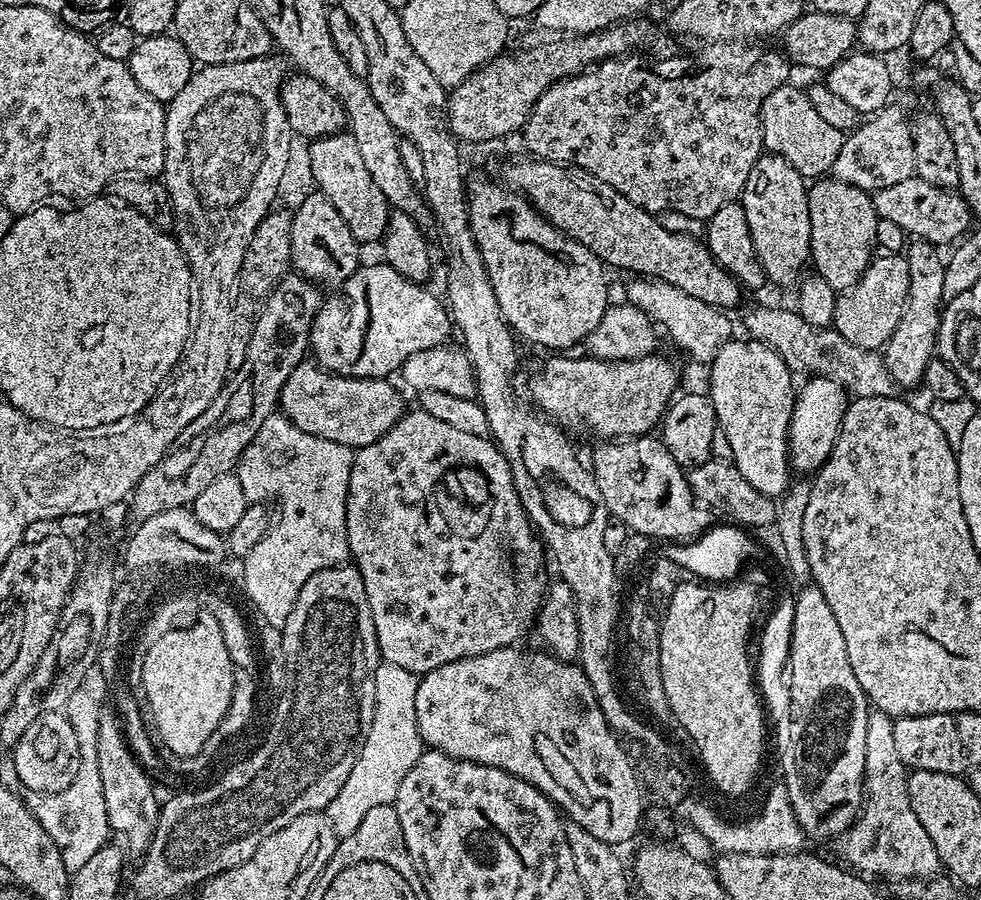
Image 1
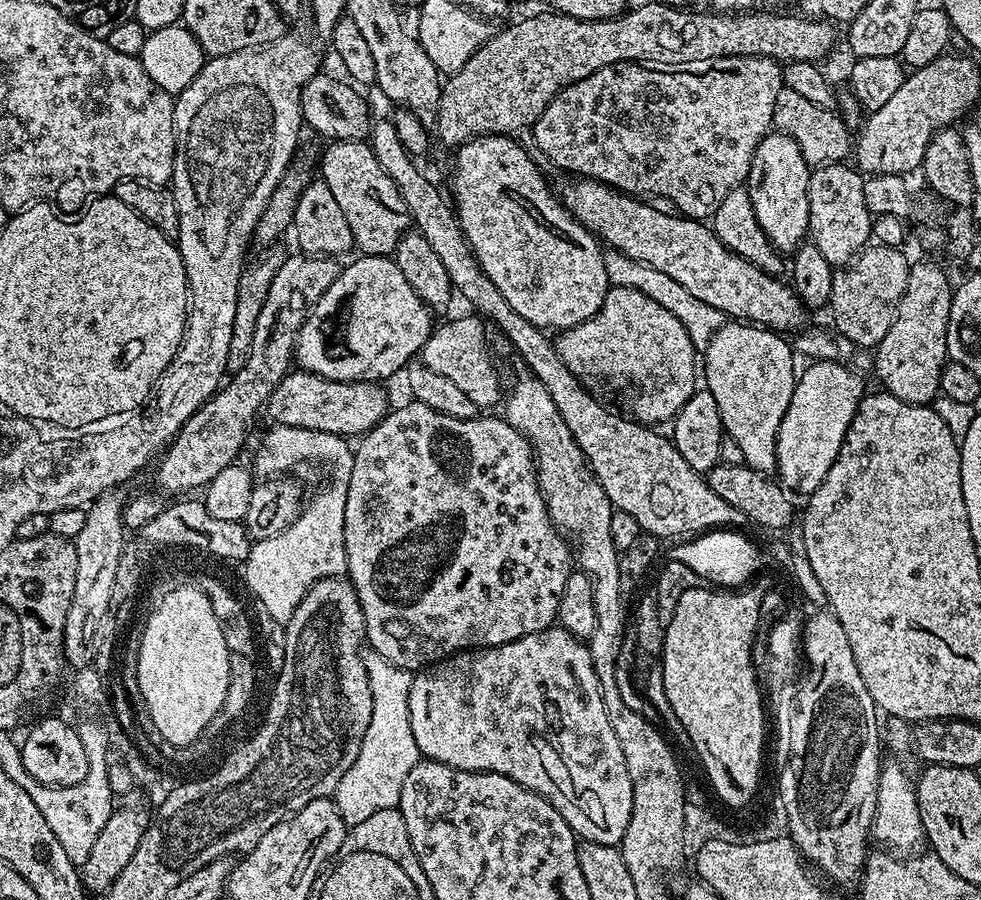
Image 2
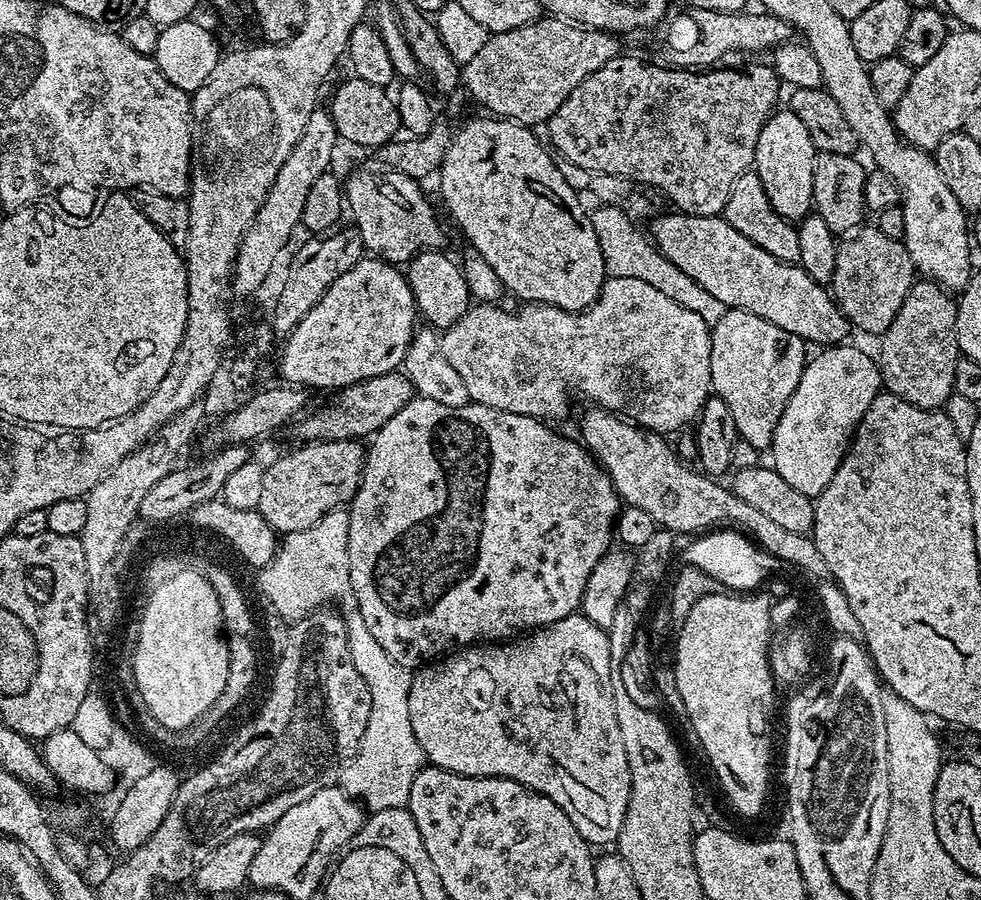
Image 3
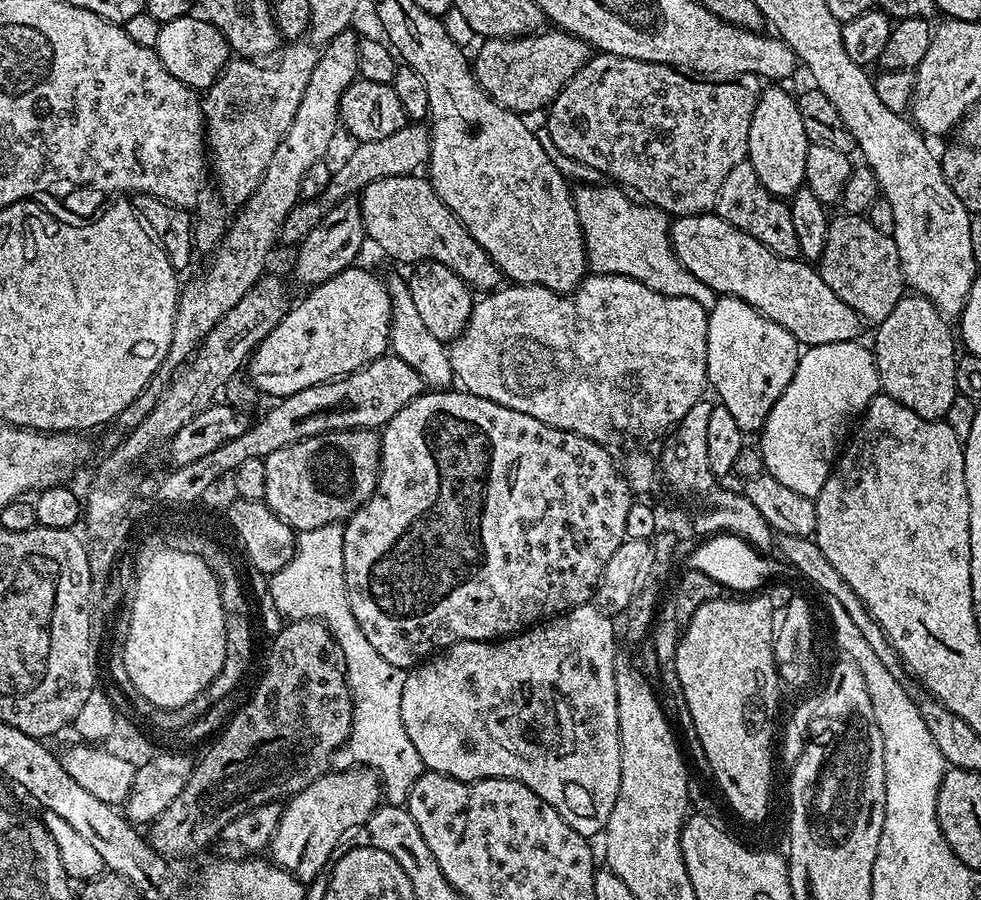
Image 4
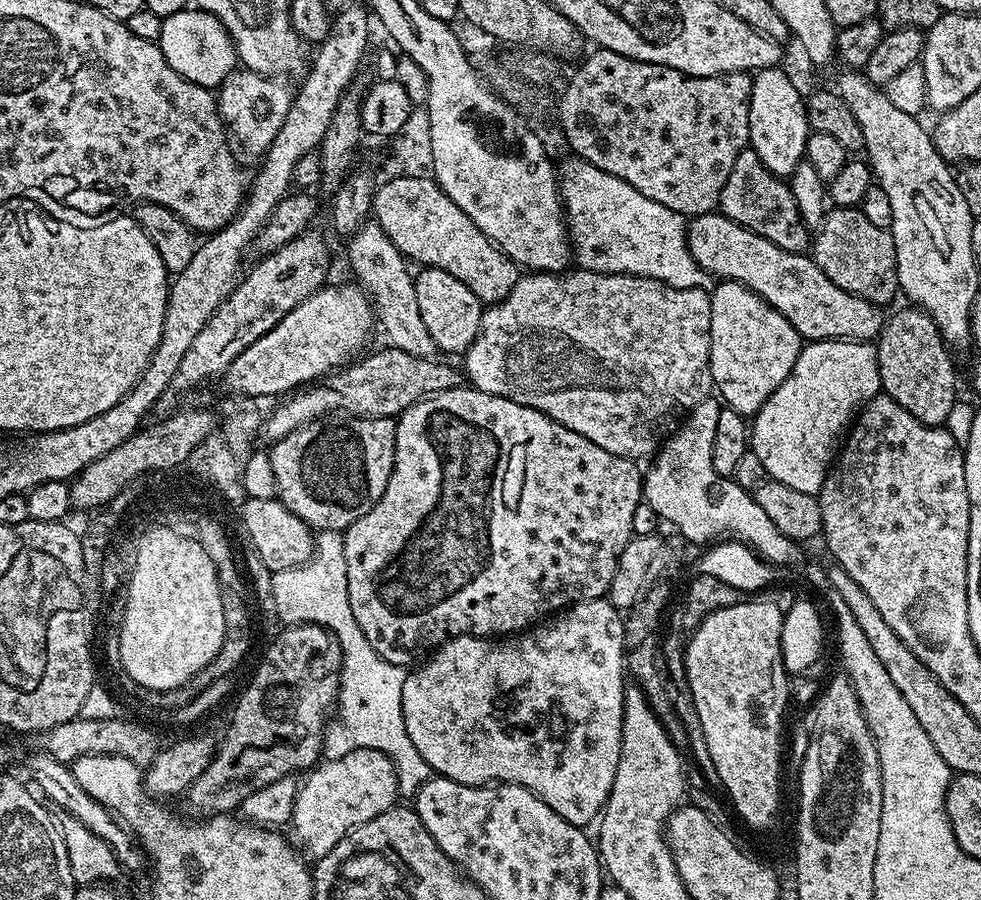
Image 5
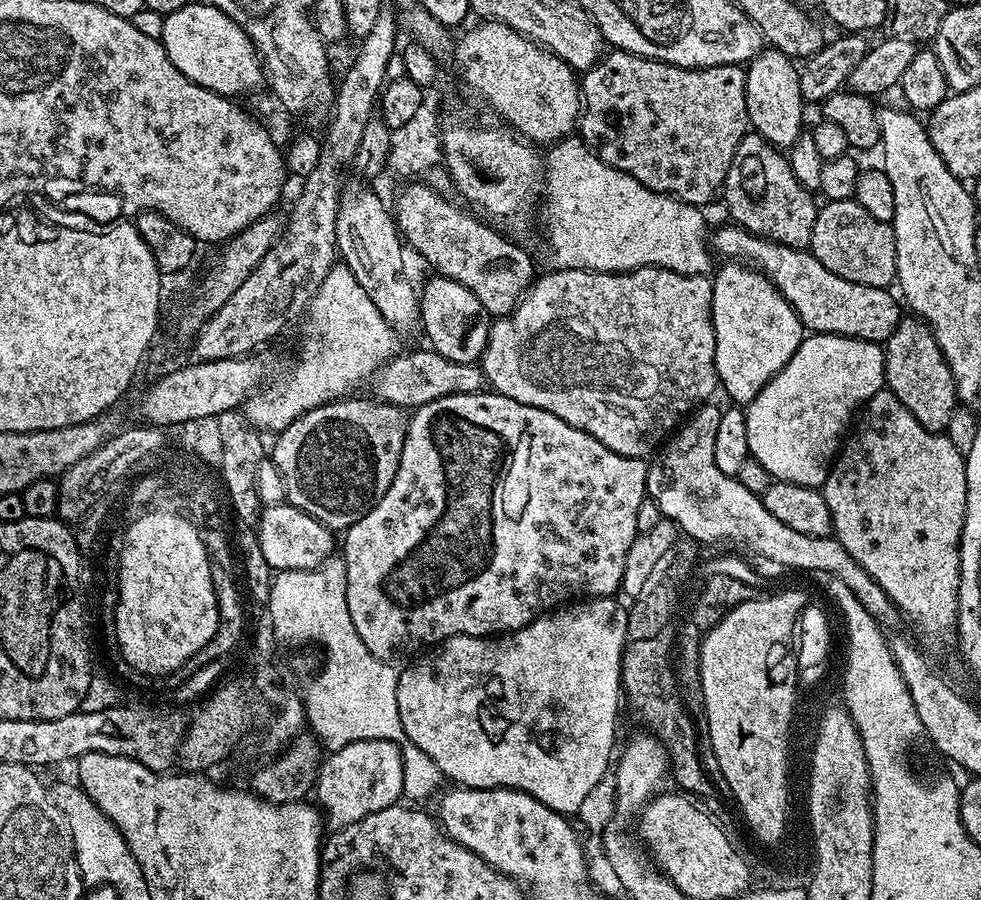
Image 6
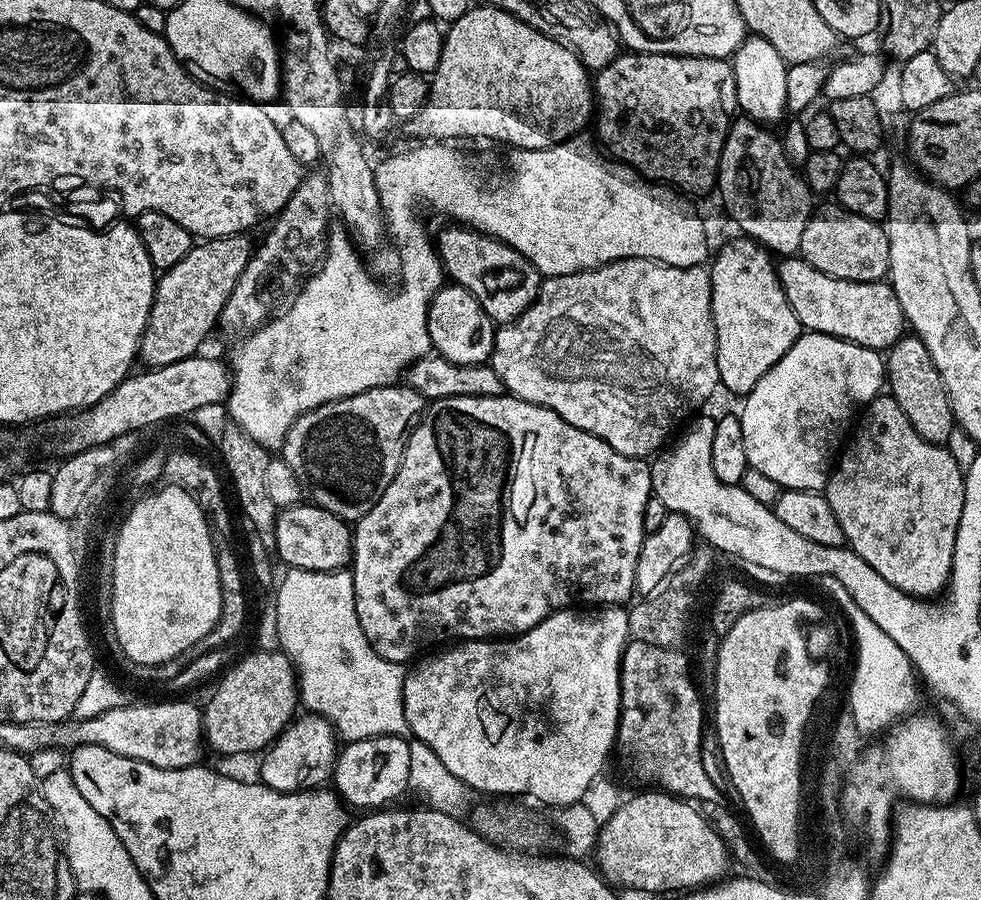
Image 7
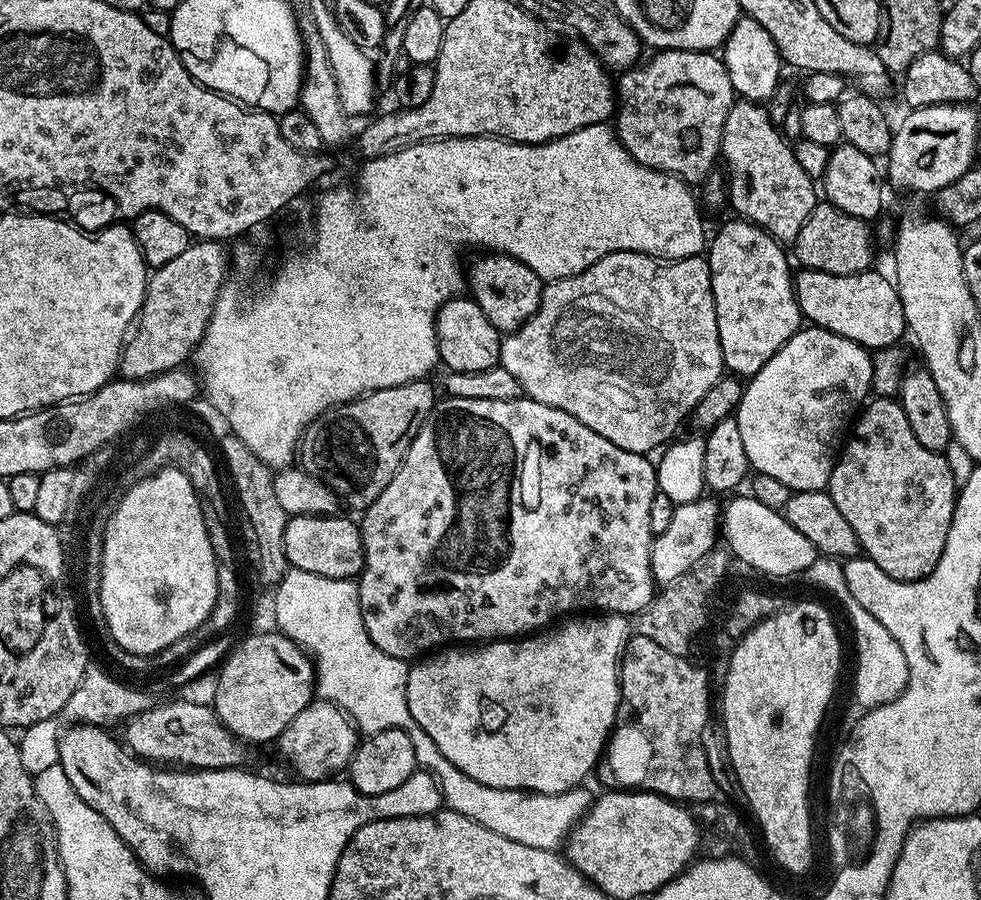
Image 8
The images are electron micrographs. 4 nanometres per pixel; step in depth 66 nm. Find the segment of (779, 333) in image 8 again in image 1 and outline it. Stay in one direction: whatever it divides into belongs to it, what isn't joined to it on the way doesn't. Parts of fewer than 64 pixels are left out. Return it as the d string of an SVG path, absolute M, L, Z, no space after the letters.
M751 338L727 340L713 358L708 376L707 395L714 402L716 423L726 430L733 450L732 463L762 494L783 497L790 485L788 427L796 405L792 380L794 373L780 355L760 340Z

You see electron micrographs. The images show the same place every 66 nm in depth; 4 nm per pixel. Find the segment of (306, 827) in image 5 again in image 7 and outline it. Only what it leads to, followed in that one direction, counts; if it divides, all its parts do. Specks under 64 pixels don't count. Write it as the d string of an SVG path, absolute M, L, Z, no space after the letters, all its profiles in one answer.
M371 736L345 743L339 749L334 769L334 788L345 805L353 809L380 810L391 805L396 802L391 800L409 791L409 778L410 743L405 737Z

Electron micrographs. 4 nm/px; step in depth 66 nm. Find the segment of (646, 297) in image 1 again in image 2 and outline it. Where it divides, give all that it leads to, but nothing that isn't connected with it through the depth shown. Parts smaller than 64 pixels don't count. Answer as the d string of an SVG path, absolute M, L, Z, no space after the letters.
M615 250L609 251L605 255L604 265L609 285L618 288L633 288L650 298L654 298L654 302L666 306L666 310L670 310L670 314L674 314L674 318L678 318L684 323L697 350L707 348L712 335L726 322L725 316L718 310L714 310L714 306L706 306L706 302L694 298L694 294L690 294L690 290L686 290L686 286L674 282L674 278L670 278L670 274L662 274L662 270L654 270L650 266L632 260L629 256L624 256Z

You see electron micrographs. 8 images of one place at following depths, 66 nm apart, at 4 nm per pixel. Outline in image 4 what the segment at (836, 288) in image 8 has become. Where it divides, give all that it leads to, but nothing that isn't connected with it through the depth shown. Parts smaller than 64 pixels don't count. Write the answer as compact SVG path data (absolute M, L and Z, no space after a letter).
M715 214L677 216L671 221L672 249L682 266L706 282L720 296L733 296L778 322L802 346L856 340L862 321L826 282L811 263L771 252L758 238L738 230Z

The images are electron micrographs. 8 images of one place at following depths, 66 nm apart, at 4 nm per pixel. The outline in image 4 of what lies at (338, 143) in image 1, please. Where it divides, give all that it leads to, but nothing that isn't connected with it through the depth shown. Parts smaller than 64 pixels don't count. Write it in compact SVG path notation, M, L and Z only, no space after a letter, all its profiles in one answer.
M391 176L365 186L358 196L365 237L400 264L412 266L421 260L438 262L454 270L454 274L477 293L487 294L501 287L502 273L498 265L482 246L478 246L478 242L474 242L449 201L447 204L443 200L445 197L433 190L431 183L421 176Z

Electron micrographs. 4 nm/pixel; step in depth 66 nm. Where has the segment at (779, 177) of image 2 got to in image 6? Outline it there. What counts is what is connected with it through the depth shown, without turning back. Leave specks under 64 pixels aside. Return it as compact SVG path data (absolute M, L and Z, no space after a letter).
M765 47L748 61L744 74L746 110L751 131L758 133L772 147L779 150L791 148L805 127L803 112L806 103L799 92L797 65L777 48Z

